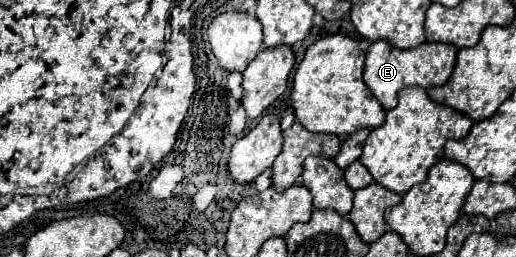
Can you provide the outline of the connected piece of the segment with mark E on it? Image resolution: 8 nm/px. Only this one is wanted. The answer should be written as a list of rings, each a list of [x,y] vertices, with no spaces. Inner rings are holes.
[[[381,39],[371,43],[367,51],[363,79],[371,89],[371,93],[375,95],[375,99],[381,103],[381,107],[389,111],[397,105],[397,93],[405,87],[429,89],[433,85],[443,85],[455,67],[455,55],[457,47],[453,47],[451,43],[421,43],[415,49],[399,49],[393,47],[389,41]]]

